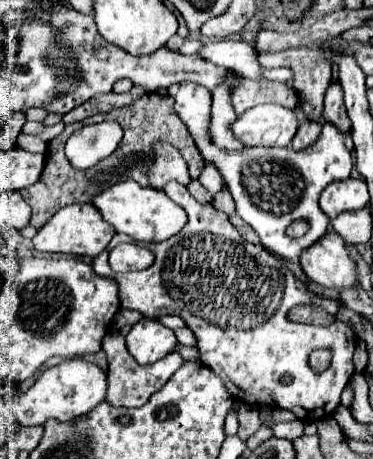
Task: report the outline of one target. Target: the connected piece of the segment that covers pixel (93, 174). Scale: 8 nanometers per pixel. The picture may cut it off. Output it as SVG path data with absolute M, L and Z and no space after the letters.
M145 93L141 99L137 99L135 103L127 105L127 107L121 107L121 109L113 109L109 113L101 113L101 115L95 115L95 117L89 117L85 119L85 123L101 123L101 121L117 121L123 129L123 141L117 145L115 153L103 161L99 161L93 169L85 169L85 171L79 171L75 169L67 157L65 157L65 141L69 139L69 135L83 127L83 123L73 123L73 125L67 125L65 131L51 139L49 141L49 147L47 147L47 159L45 159L45 169L39 177L39 181L27 189L21 191L23 199L31 205L33 209L33 215L31 215L31 225L35 229L43 227L49 217L53 213L57 213L61 207L65 205L71 205L71 203L89 203L91 197L95 193L101 193L103 189L107 189L109 185L115 185L119 181L125 181L125 179L133 179L137 181L141 187L147 187L149 185L149 179L147 179L147 171L149 171L149 143L155 141L155 129L157 129L157 137L163 139L163 141L171 141L171 145L175 145L181 153L183 153L183 159L187 161L189 165L189 173L191 173L191 179L197 179L205 167L205 161L203 157L199 157L199 151L195 149L195 143L191 141L191 135L187 133L187 129L183 129L183 123L179 121L179 117L175 117L175 109L173 109L173 101L171 97L167 97L165 93Z

